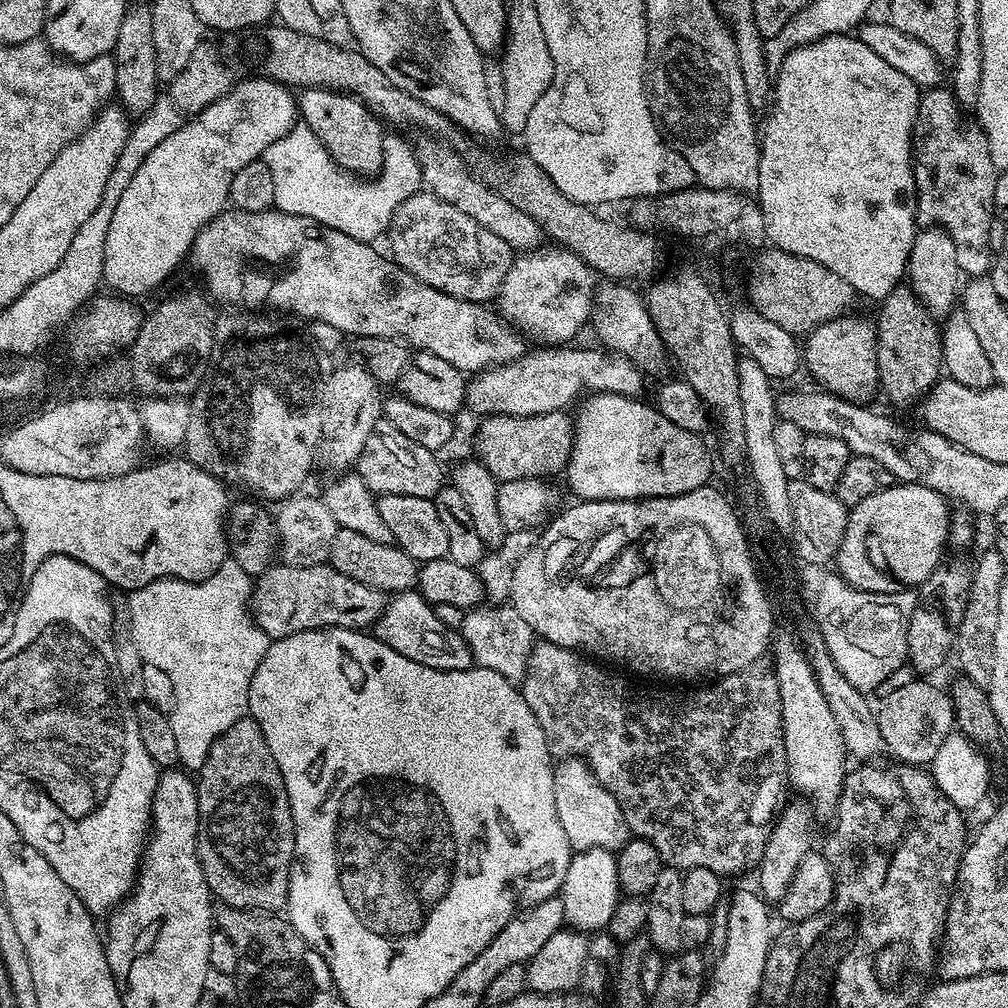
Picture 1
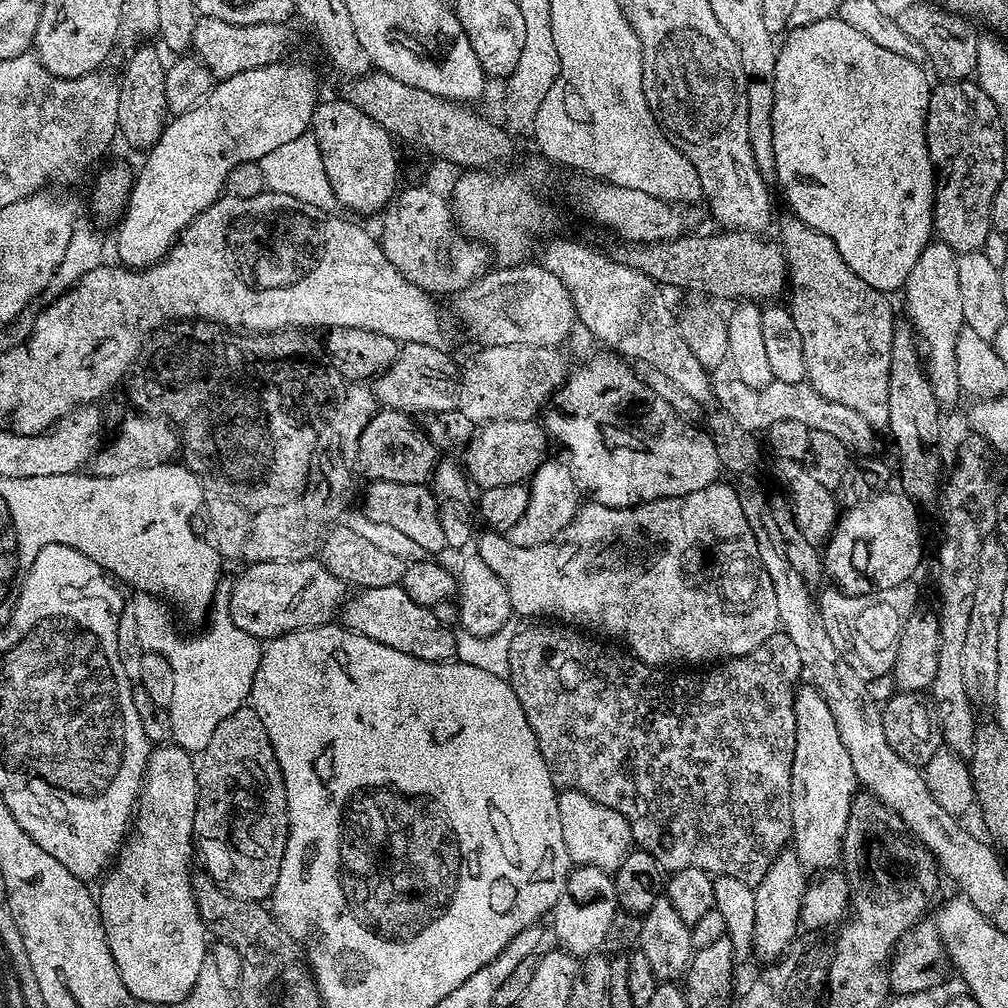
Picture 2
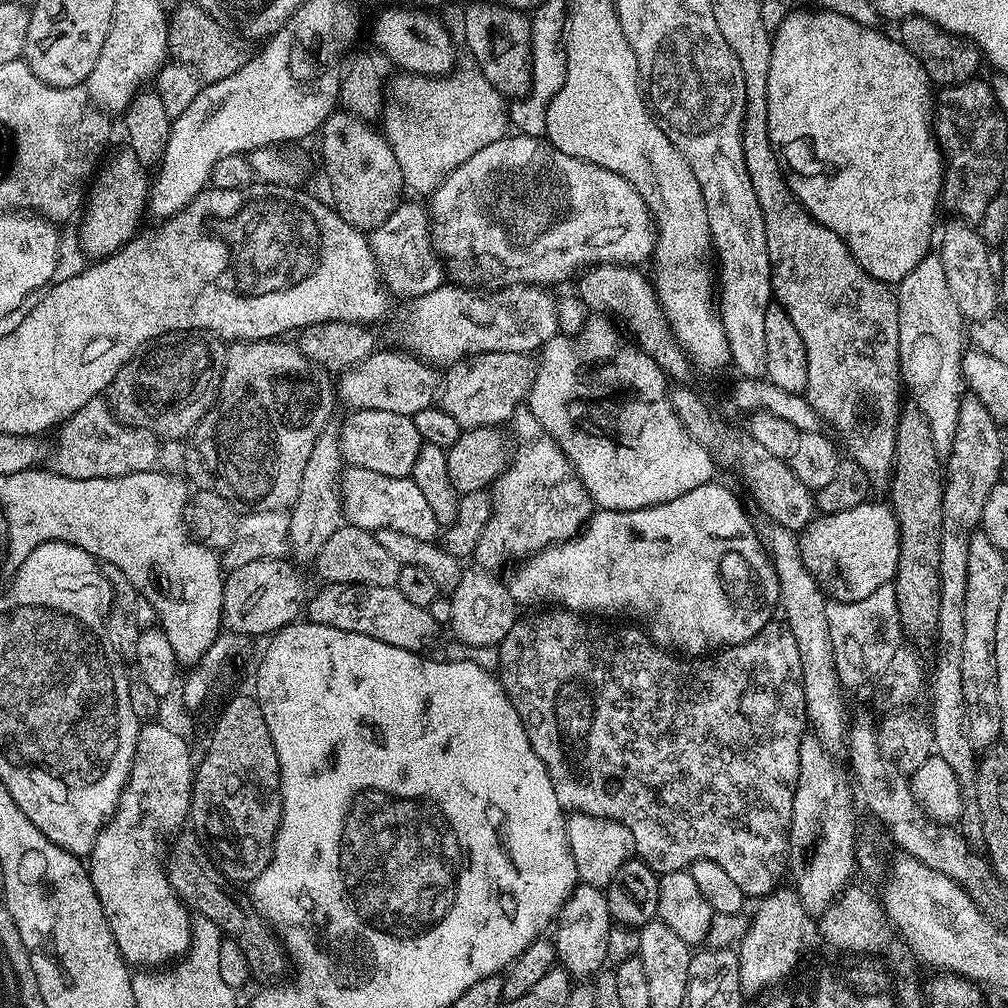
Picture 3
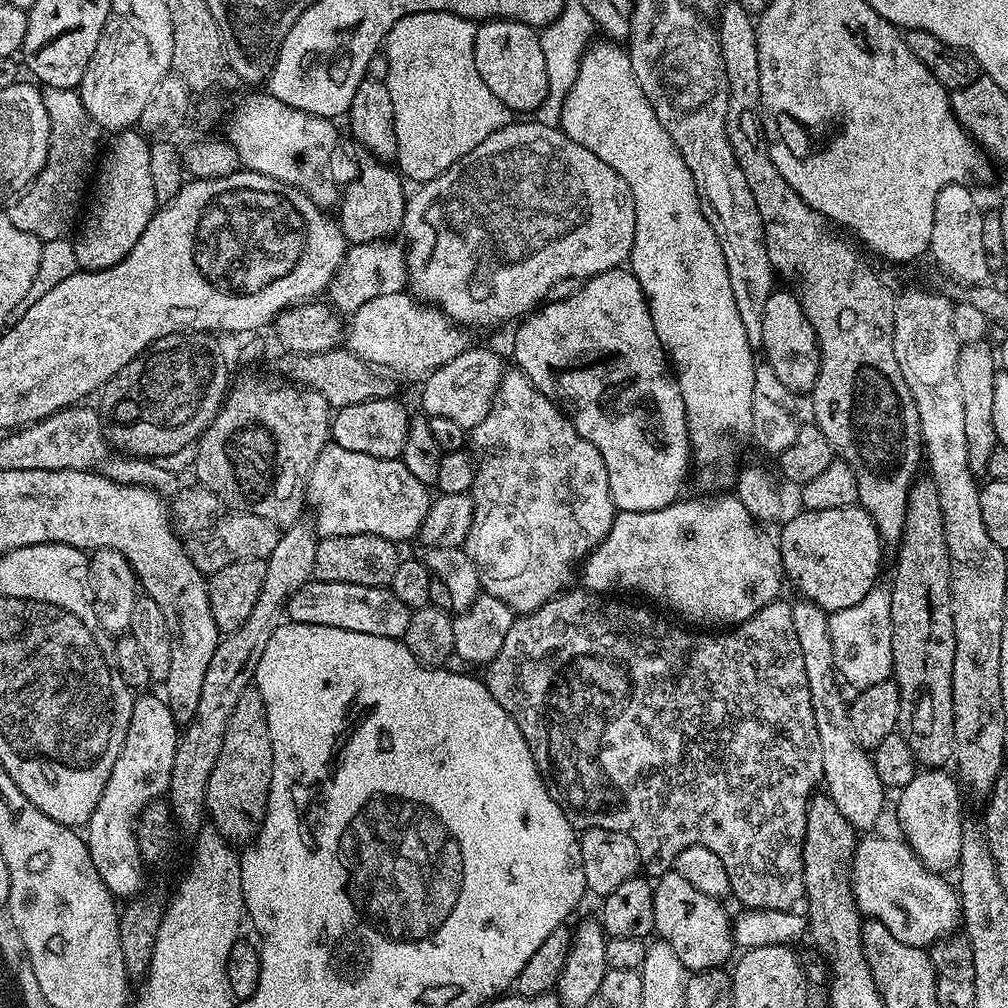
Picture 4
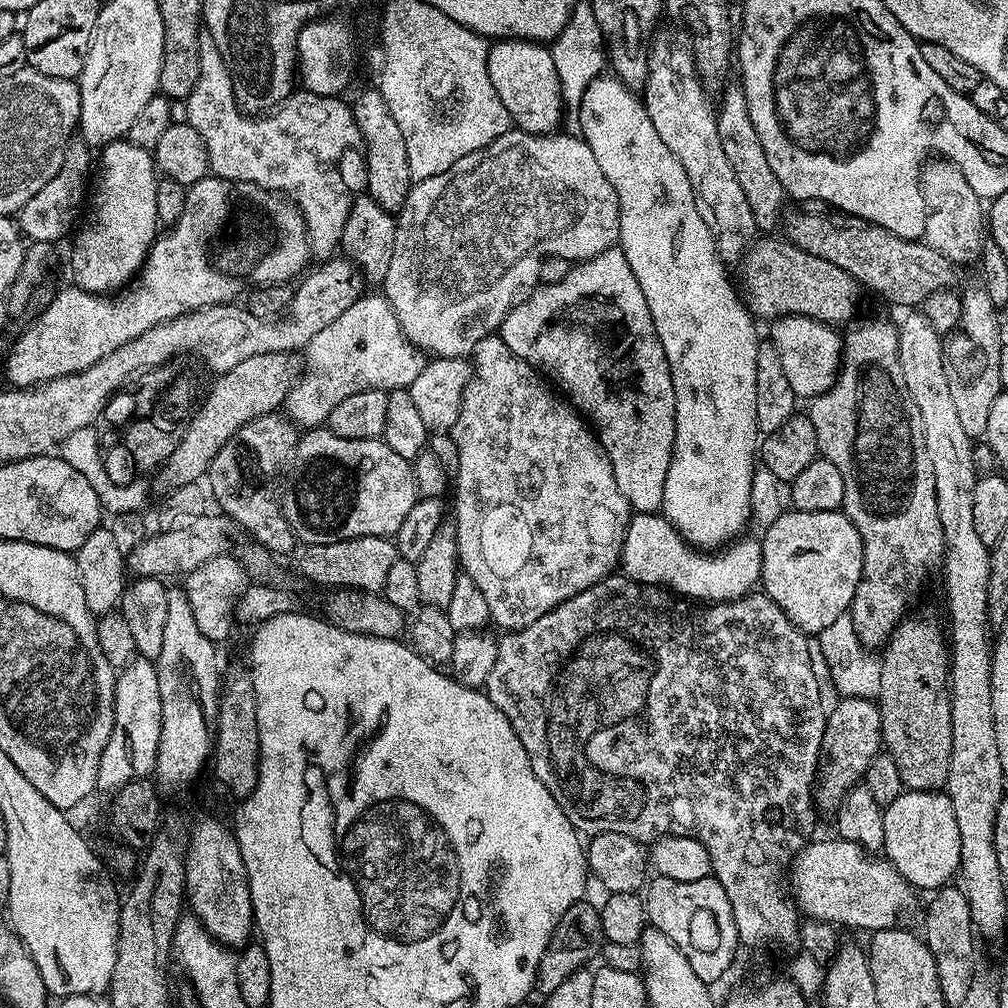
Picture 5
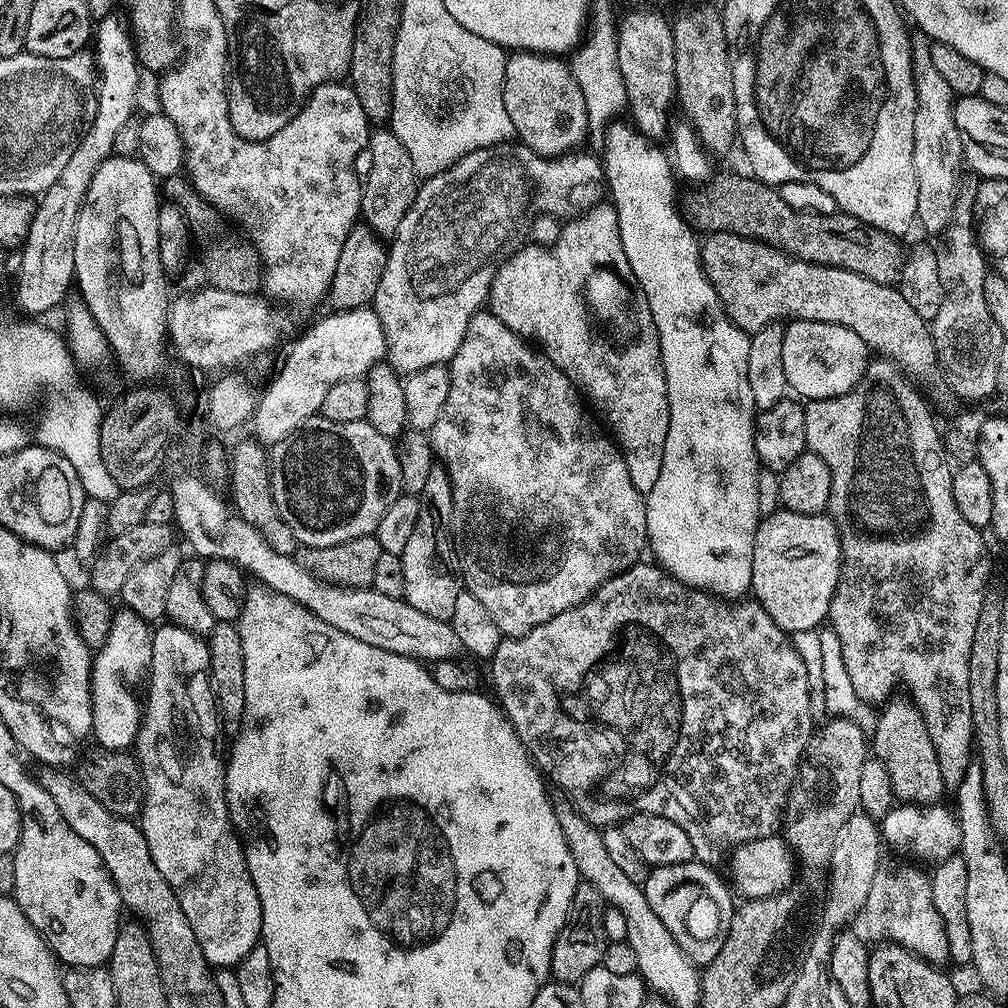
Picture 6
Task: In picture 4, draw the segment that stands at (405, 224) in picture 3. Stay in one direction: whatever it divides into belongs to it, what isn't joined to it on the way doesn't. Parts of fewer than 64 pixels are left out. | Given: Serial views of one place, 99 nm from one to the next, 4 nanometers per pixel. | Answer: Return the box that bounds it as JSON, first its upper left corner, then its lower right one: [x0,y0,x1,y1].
[326,239,408,314]

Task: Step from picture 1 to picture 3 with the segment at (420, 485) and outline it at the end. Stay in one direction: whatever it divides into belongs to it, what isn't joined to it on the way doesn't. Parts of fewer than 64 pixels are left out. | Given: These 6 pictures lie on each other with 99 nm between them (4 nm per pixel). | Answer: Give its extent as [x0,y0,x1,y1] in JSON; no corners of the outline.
[338,408,422,478]

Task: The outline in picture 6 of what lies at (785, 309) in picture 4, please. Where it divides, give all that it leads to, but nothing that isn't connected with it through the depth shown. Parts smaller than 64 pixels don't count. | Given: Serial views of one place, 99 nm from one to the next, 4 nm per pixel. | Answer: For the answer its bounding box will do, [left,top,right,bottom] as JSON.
[782,319,869,401]

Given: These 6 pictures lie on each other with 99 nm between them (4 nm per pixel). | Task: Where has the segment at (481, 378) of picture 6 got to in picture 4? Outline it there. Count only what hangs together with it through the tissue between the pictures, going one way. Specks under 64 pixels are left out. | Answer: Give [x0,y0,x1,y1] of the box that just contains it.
[470,370,618,600]

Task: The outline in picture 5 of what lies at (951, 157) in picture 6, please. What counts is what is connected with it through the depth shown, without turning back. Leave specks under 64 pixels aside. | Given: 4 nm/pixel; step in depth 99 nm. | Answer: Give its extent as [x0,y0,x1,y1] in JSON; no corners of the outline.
[920,159,986,266]

